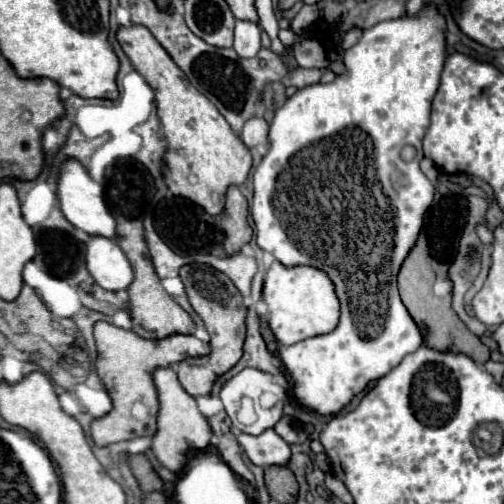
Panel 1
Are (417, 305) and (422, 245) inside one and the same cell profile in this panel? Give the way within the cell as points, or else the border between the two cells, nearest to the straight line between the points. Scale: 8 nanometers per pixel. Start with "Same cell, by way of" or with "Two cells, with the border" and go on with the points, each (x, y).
Same cell, by way of (415, 275)

